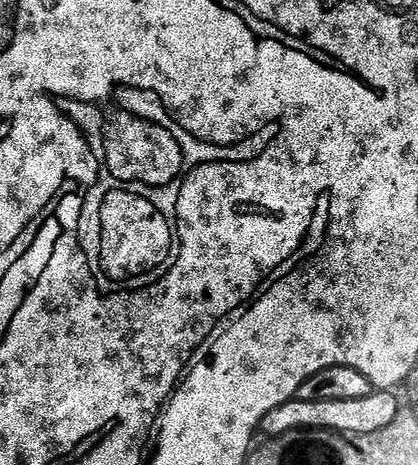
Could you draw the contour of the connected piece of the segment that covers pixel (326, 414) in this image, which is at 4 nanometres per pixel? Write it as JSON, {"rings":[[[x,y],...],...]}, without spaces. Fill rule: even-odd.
{"rings":[[[374,389],[371,396],[363,396],[363,400],[319,400],[318,402],[298,402],[296,400],[283,403],[279,408],[267,412],[261,422],[260,433],[269,438],[277,438],[292,430],[332,430],[334,434],[346,436],[364,436],[374,434],[399,413],[396,393],[388,390]]]}

